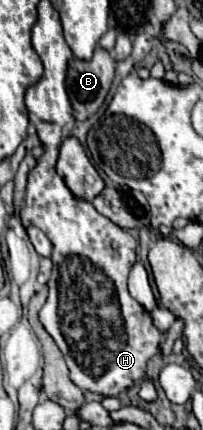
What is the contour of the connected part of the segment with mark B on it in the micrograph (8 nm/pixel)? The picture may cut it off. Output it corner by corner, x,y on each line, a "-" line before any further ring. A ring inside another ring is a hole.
97,47
91,61
73,57
67,67
67,95
77,121
95,115
103,105
115,73
115,59
109,51

